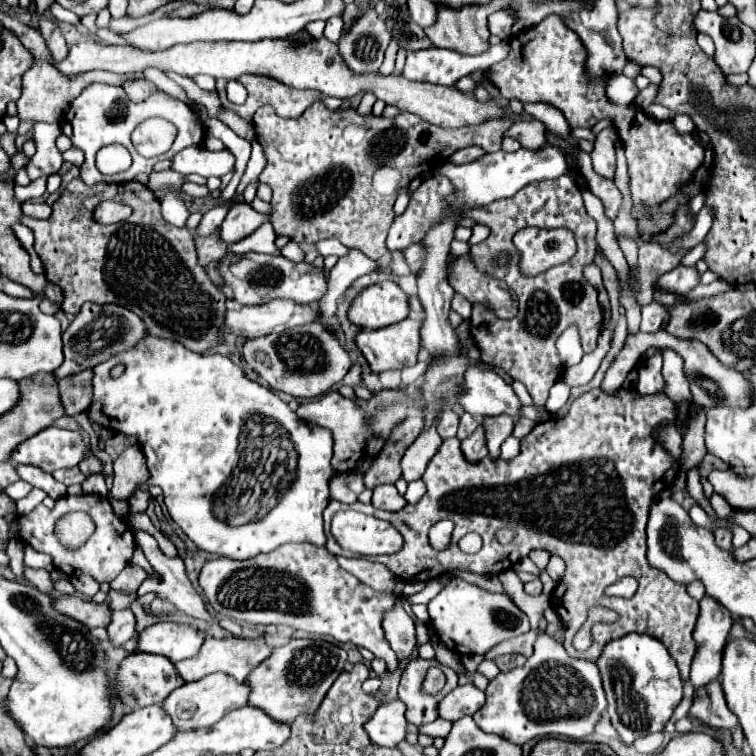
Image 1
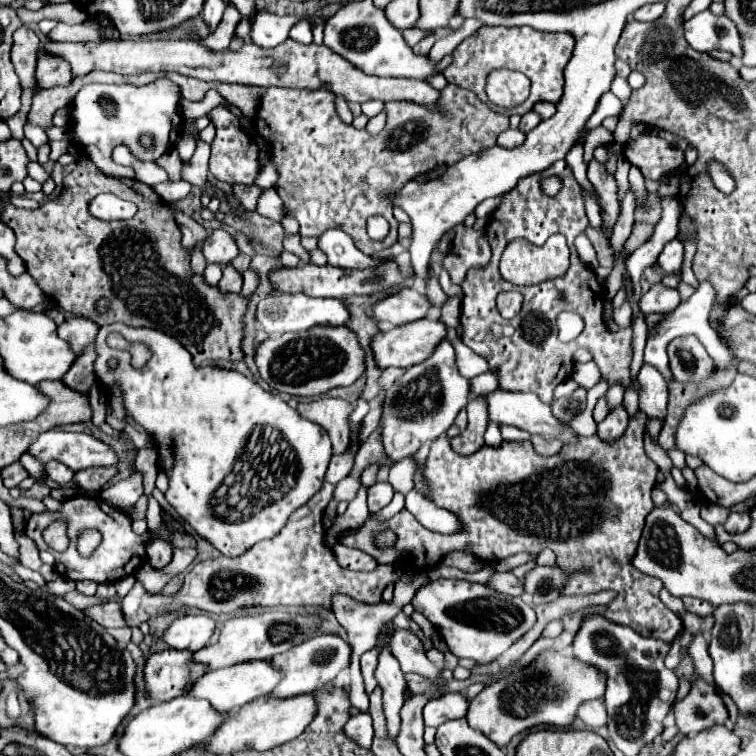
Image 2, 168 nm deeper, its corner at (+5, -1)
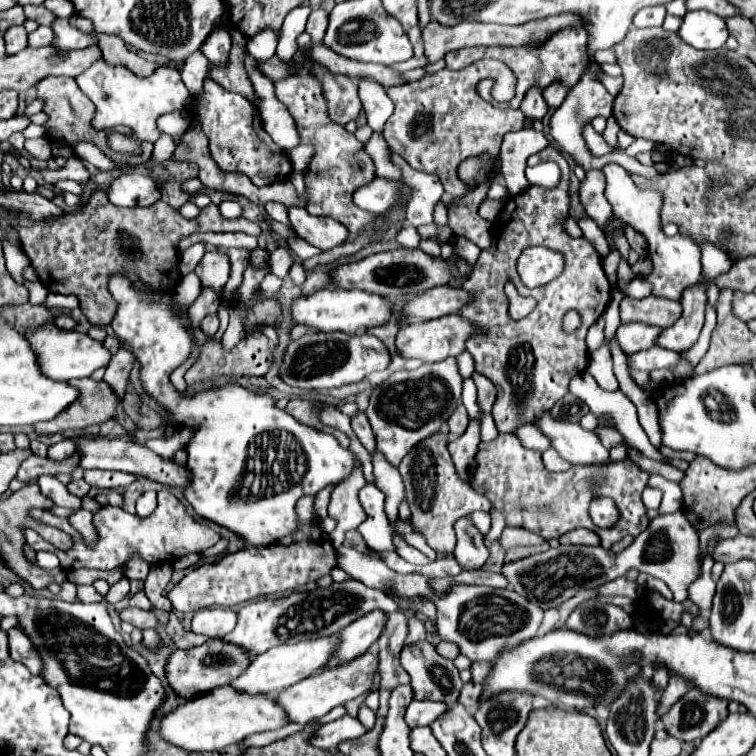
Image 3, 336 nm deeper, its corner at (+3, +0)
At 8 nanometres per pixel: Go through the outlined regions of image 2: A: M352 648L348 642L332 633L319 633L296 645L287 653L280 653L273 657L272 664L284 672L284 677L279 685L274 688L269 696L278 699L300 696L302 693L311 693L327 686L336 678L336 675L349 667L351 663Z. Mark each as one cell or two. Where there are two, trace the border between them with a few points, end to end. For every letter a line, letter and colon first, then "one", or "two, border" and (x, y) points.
A: one

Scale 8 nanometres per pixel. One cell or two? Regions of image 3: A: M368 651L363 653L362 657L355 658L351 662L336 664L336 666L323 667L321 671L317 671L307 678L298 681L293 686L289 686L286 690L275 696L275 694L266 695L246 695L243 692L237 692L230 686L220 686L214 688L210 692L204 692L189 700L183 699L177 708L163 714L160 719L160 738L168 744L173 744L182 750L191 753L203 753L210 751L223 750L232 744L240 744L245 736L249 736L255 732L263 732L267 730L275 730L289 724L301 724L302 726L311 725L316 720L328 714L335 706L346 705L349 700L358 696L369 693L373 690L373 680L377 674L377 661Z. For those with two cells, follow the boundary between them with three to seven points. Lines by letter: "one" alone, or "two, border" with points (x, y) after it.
A: two, border (276, 696), (274, 698), (276, 705), (282, 711), (287, 722)

